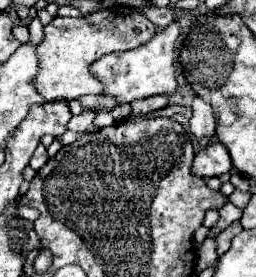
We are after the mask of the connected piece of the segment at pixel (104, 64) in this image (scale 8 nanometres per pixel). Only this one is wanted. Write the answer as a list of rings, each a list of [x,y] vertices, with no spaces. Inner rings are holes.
[[[172,22],[170,26],[158,30],[158,34],[148,44],[138,46],[134,50],[126,50],[126,52],[106,54],[100,60],[96,60],[92,64],[92,72],[102,80],[104,94],[116,96],[118,104],[130,104],[132,100],[176,92],[180,88],[176,80],[176,66],[178,66],[176,42],[180,34],[182,34],[180,24]]]

